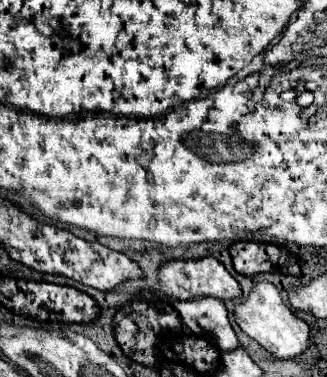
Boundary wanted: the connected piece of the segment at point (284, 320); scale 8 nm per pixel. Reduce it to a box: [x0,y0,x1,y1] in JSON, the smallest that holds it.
[234,282,310,360]

